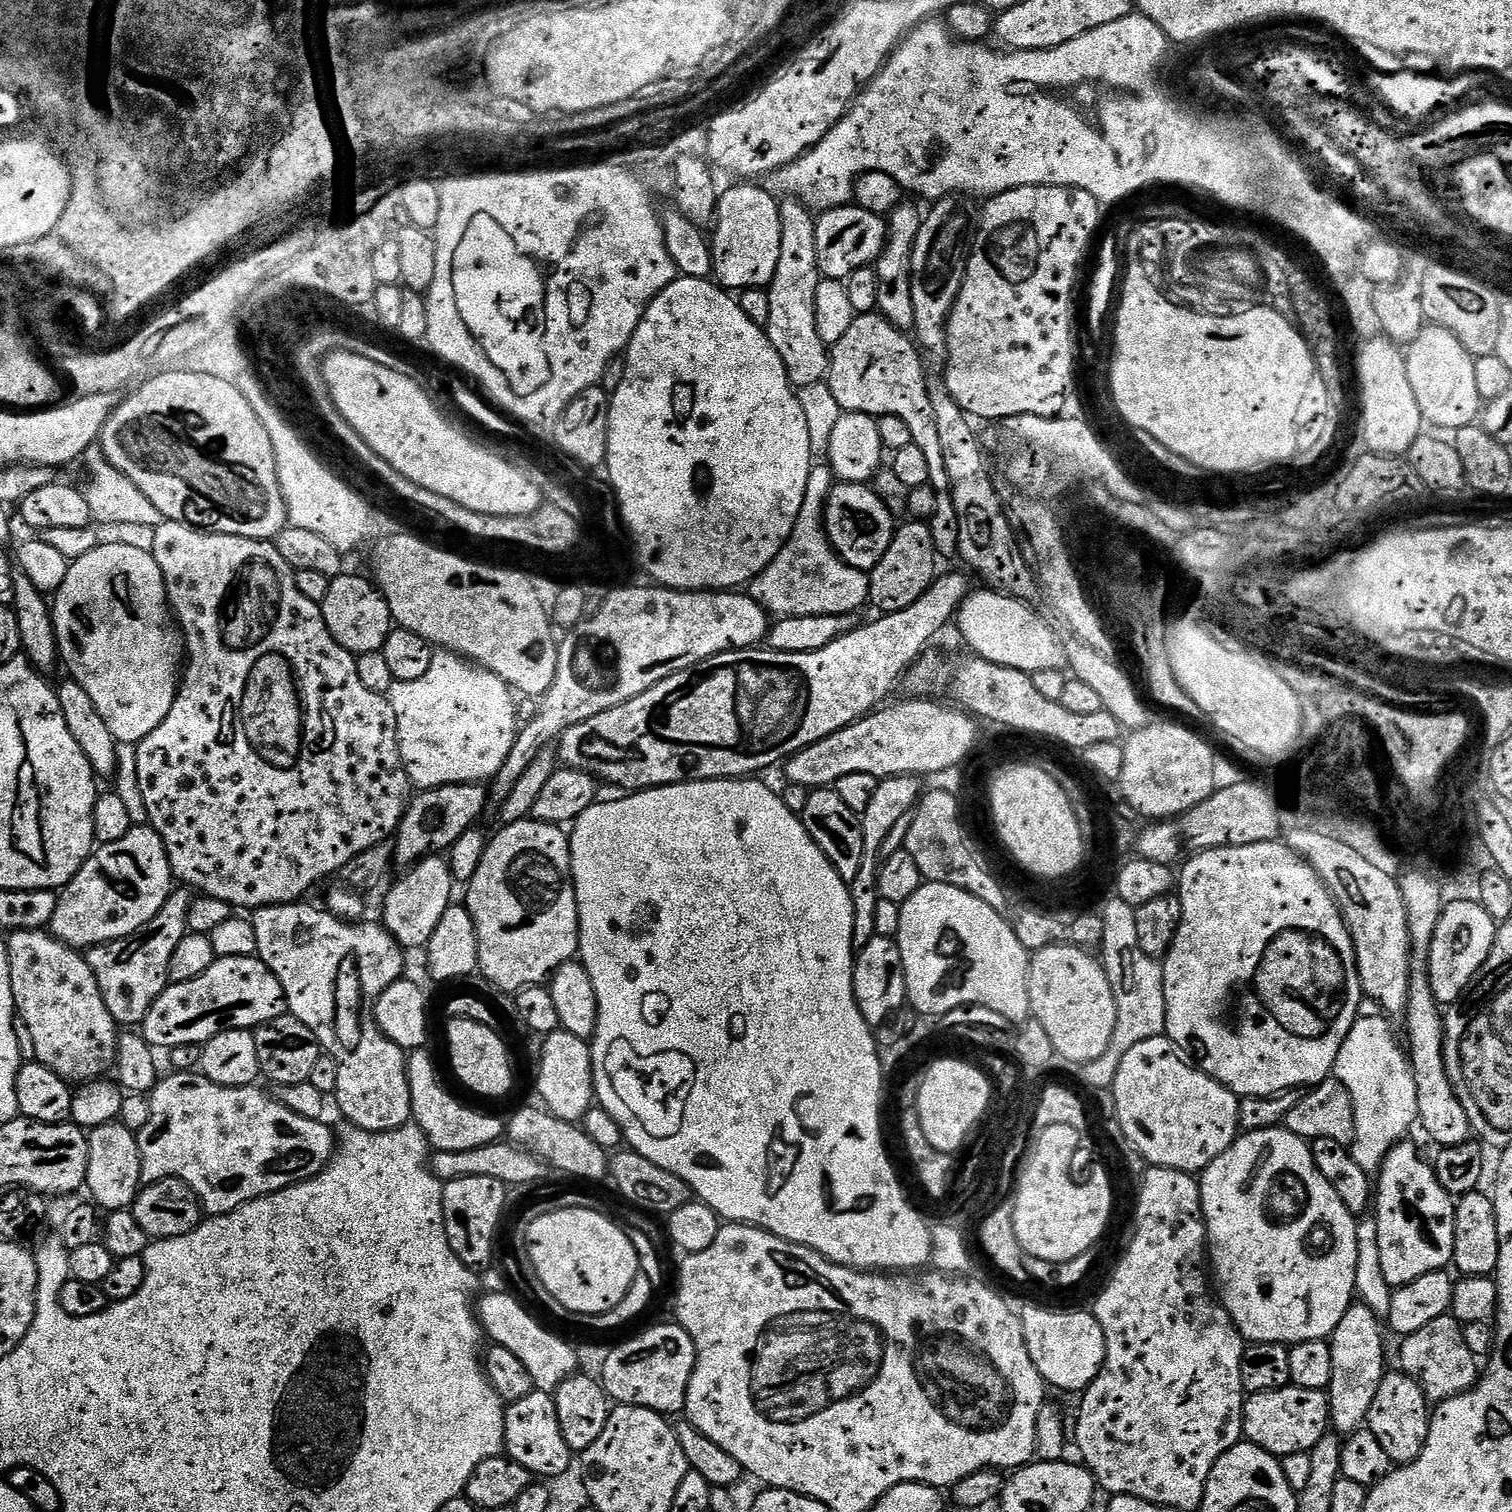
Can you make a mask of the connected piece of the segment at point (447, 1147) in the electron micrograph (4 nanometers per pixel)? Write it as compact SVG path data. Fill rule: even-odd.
M416 1050L407 1057L408 1081L412 1114L416 1125L426 1134L429 1145L438 1152L457 1152L474 1150L478 1146L497 1143L505 1135L506 1124L496 1116L487 1116L484 1112L475 1112L464 1104L459 1104L436 1077L436 1068L432 1065L432 1056L428 1050Z

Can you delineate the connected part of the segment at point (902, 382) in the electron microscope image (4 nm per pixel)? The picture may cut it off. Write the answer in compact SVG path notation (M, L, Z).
M876 312L857 315L837 344L831 345L826 385L836 404L844 412L861 412L867 416L897 416L910 426L912 442L928 459L928 483L936 492L938 506L930 521L937 557L955 557L959 550L959 516L952 501L952 488L946 472L941 439L934 408L927 392L926 371L917 341L907 331L895 328L885 316Z

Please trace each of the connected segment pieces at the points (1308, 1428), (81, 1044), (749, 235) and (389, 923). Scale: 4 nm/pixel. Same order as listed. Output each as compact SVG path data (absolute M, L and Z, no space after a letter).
M1289 1386L1269 1392L1253 1392L1244 1401L1244 1436L1247 1443L1257 1444L1259 1448L1277 1458L1299 1456L1319 1449L1320 1439L1327 1432L1330 1432L1330 1405L1327 1391L1319 1392Z
M48 930L14 932L7 937L7 941L10 986L14 990L16 1015L19 1023L28 1027L28 1036L36 1051L35 1059L76 1086L107 1077L115 1069L116 1053L120 1050L118 1025L110 1010L106 1010L98 978L87 959L77 949L57 940Z
M736 182L733 188L728 188L719 193L719 200L717 202L715 225L710 232L710 245L712 252L713 266L712 271L714 273L715 283L719 284L721 288L725 290L731 290L731 288L738 288L737 290L745 290L750 288L767 289L772 279L774 278L775 270L778 267L778 258L781 253L782 247L782 218L779 216L780 205L777 197L773 195L767 187L761 186L756 182Z
M440 854L427 856L425 860L413 864L403 875L396 885L393 883L383 893L385 896L382 923L384 929L400 943L401 948L424 950L427 949L438 922L442 922L442 914L446 914L446 910L454 903L454 881L448 871L447 859Z

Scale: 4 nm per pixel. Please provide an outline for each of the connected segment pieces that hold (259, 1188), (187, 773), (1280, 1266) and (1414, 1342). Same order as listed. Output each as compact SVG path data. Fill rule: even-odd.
M196 1070L167 1076L152 1089L149 1121L138 1132L142 1158L140 1178L145 1185L173 1176L189 1184L200 1200L201 1209L209 1217L225 1216L251 1200L314 1178L332 1161L338 1140L334 1132L327 1128L325 1121L311 1120L296 1114L275 1095L267 1096L260 1086L218 1086Z
M165 520L163 524L155 528L151 536L152 544L150 543L150 551L152 557L158 562L158 566L162 570L162 578L168 591L169 605L175 619L178 621L179 627L182 629L182 639L186 645L186 667L183 669L182 679L178 684L174 706L170 706L170 714L166 714L166 718L162 722L162 726L158 726L158 730L154 730L145 740L141 740L139 744L135 745L138 762L138 783L141 786L143 801L146 804L148 824L164 840L173 877L181 885L187 886L189 889L195 890L197 888L195 890L197 893L209 896L210 898L218 898L222 902L231 904L233 909L236 910L240 910L240 908L255 910L258 908L269 908L275 904L295 904L303 901L307 897L304 895L319 880L324 880L327 876L332 876L335 872L342 871L344 867L345 871L355 861L356 857L362 855L366 850L370 850L376 844L385 843L399 829L400 820L403 818L404 811L410 803L410 781L404 769L400 751L398 750L398 718L394 714L394 706L388 700L387 695L375 692L374 690L366 690L366 686L362 686L362 678L358 678L356 656L353 653L347 652L332 637L324 621L323 607L310 602L310 598L302 598L302 590L298 590L298 586L296 585L296 573L292 571L291 566L286 562L286 558L282 558L282 554L278 554L275 543L267 540L251 540L250 538L242 538L241 536L227 536L221 532L209 532L193 528L191 524L183 524L177 520Z
M1277 1126L1275 1128L1263 1128L1262 1130L1254 1130L1253 1132L1245 1131L1243 1134L1237 1135L1236 1141L1231 1144L1222 1154L1218 1154L1218 1158L1214 1158L1214 1162L1210 1162L1199 1177L1200 1185L1200 1201L1202 1202L1202 1210L1204 1211L1204 1227L1206 1229L1207 1255L1210 1257L1210 1268L1214 1273L1214 1280L1220 1283L1219 1299L1224 1305L1224 1309L1230 1314L1230 1318L1236 1324L1236 1328L1244 1337L1245 1341L1252 1344L1301 1344L1307 1340L1323 1340L1336 1328L1337 1317L1335 1315L1328 1316L1332 1312L1332 1304L1340 1304L1339 1306L1347 1306L1353 1303L1356 1296L1356 1271L1358 1270L1358 1220L1357 1217L1342 1202L1342 1198L1338 1198L1336 1192L1330 1192L1330 1212L1326 1212L1324 1216L1288 1216L1288 1222L1284 1222L1280 1228L1272 1226L1266 1222L1266 1218L1262 1216L1262 1198L1264 1192L1268 1190L1270 1180L1282 1172L1282 1170L1304 1170L1304 1168L1312 1168L1314 1172L1320 1172L1320 1167L1314 1162L1312 1157L1312 1145L1309 1141L1302 1139L1298 1134L1291 1132L1286 1126ZM1302 1218L1324 1218L1324 1222L1316 1222L1308 1228L1300 1226Z
M1452 1315L1436 1318L1421 1330L1405 1337L1401 1344L1401 1371L1419 1382L1420 1388L1431 1403L1437 1404L1468 1392L1476 1384L1480 1374L1479 1367L1476 1368L1477 1357L1466 1346L1463 1325Z

